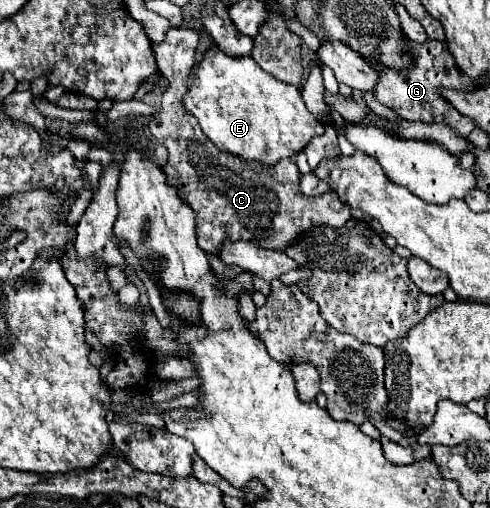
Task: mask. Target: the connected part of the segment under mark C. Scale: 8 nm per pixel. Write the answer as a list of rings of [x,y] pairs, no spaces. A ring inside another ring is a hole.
[[[172,27],[164,43],[154,47],[156,63],[168,81],[168,89],[162,95],[160,111],[152,117],[148,127],[158,143],[168,149],[168,163],[164,167],[168,183],[180,189],[180,197],[196,213],[198,247],[216,259],[220,259],[218,249],[222,249],[224,239],[254,241],[260,247],[284,253],[312,227],[342,227],[350,219],[350,207],[346,207],[334,191],[320,197],[302,195],[302,191],[298,191],[300,171],[294,159],[282,159],[282,163],[274,167],[262,167],[262,163],[246,163],[246,159],[238,159],[238,155],[220,151],[206,139],[200,123],[188,115],[182,105],[196,45],[196,29]]]

